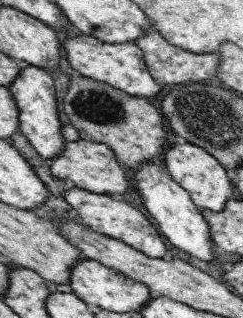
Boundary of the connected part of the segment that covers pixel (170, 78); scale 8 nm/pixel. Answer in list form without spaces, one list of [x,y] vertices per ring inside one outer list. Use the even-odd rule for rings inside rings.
[[[155,28],[149,29],[139,37],[135,44],[143,52],[145,65],[152,74],[152,77],[158,84],[186,84],[188,82],[201,82],[206,79],[217,79],[217,69],[219,68],[219,54],[210,53],[192,53],[185,49],[172,45]]]

